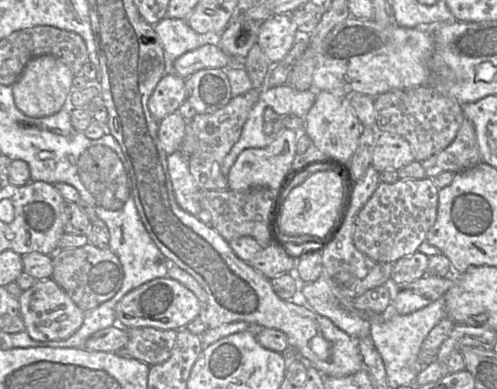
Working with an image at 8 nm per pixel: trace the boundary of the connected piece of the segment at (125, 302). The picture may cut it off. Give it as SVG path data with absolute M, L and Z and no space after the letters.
M166 276L153 279L127 293L116 305L115 312L117 325L124 329L152 327L179 330L203 315L203 306L191 290Z

